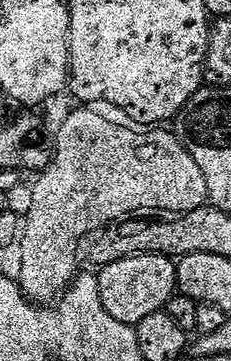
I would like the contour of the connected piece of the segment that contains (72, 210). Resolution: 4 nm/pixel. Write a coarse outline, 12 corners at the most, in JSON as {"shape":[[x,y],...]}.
{"shape":[[77,106],[34,179],[19,283],[41,306],[73,247],[138,214],[206,207],[172,131]]}

